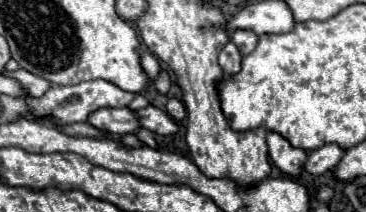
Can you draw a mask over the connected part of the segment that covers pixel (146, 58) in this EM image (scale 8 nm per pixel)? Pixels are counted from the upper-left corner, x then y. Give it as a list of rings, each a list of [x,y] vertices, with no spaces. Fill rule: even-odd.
[[[145,52],[145,54],[141,56],[141,66],[143,66],[143,70],[147,72],[147,76],[149,76],[153,82],[159,78],[161,64],[159,64],[159,60],[157,60],[151,52]]]

